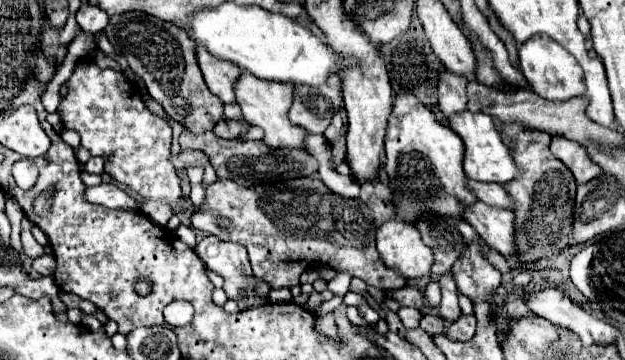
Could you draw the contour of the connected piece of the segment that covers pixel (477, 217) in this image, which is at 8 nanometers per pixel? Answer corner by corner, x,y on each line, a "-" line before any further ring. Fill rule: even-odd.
470,204
462,210
464,220
478,232
482,240
508,260
514,260
514,212
482,204

